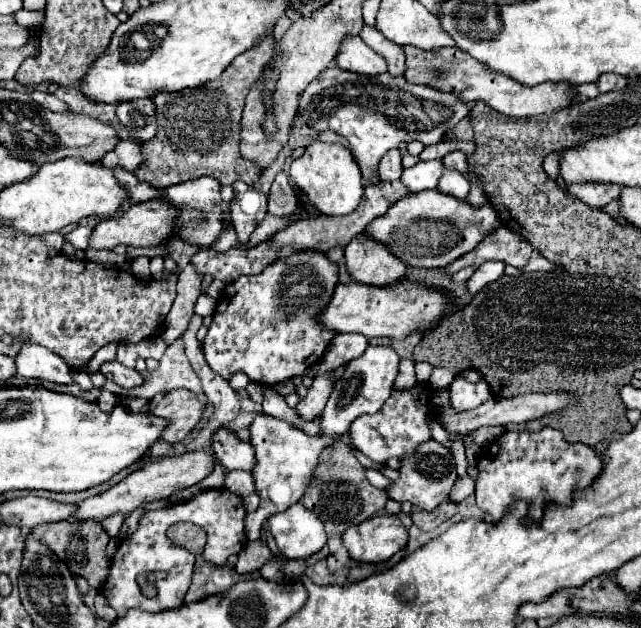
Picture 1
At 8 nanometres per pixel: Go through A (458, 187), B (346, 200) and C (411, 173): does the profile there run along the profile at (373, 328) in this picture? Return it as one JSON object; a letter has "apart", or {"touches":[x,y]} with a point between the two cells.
{"A":"apart","B":"apart","C":"apart"}

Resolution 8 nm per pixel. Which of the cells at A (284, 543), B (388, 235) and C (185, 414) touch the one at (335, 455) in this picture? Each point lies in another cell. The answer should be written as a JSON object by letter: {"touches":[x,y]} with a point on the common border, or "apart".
{"A":{"touches":[318,519]},"B":"apart","C":"apart"}

